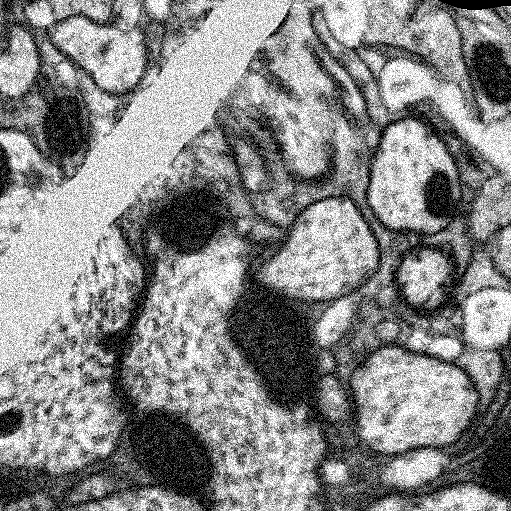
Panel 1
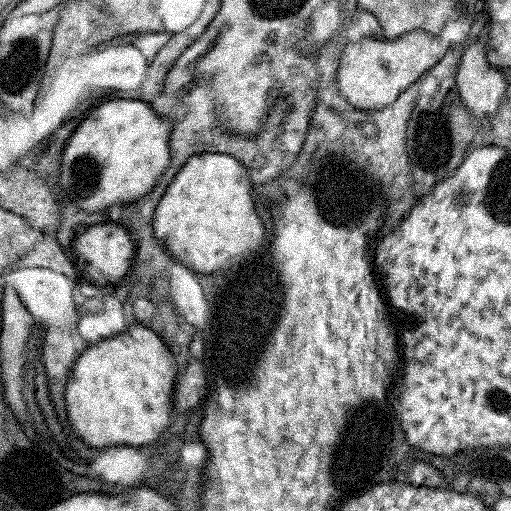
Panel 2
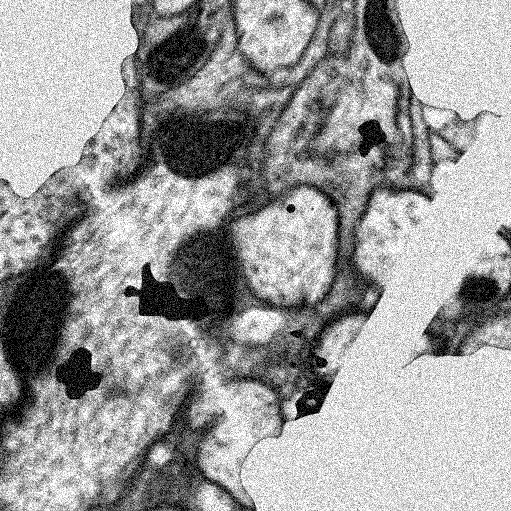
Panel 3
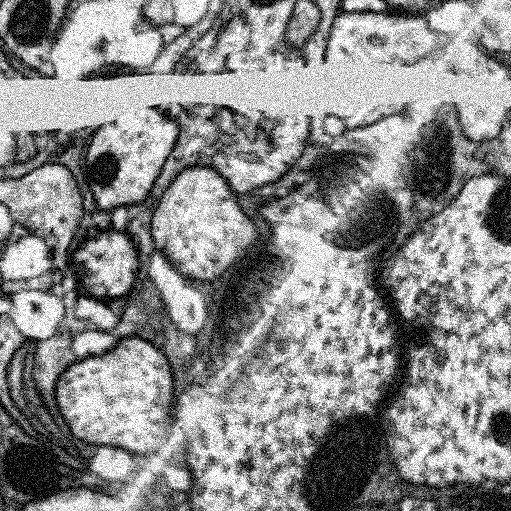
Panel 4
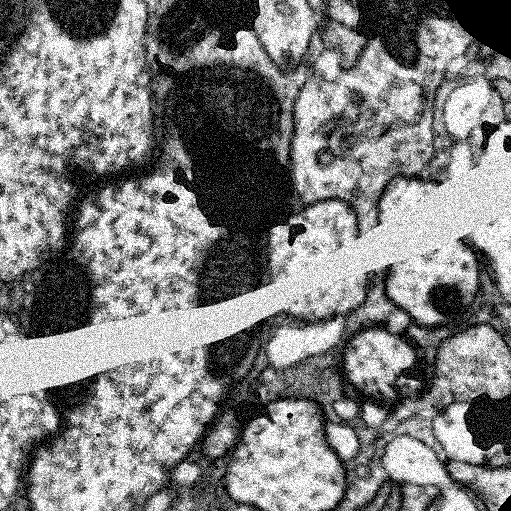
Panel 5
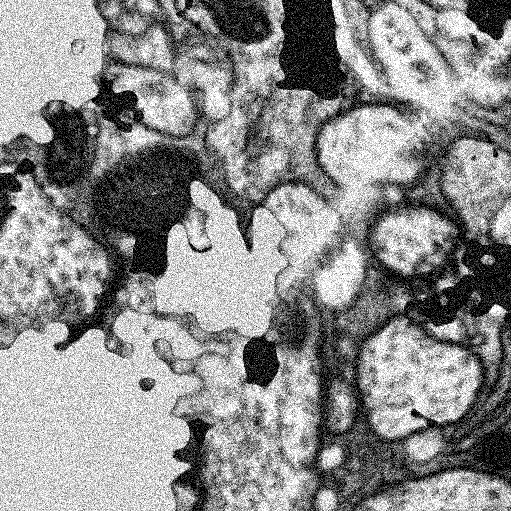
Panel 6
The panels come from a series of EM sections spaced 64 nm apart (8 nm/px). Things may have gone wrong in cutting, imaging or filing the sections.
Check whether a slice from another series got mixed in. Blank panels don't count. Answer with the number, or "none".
none

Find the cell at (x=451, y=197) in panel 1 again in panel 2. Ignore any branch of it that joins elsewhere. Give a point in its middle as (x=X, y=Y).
(x=116, y=156)

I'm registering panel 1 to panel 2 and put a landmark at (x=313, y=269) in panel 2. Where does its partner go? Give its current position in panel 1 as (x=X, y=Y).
(x=199, y=296)

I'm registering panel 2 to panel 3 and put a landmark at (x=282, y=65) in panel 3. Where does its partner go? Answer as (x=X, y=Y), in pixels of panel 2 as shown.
(x=344, y=95)

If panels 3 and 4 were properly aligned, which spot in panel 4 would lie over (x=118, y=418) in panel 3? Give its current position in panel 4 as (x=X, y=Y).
(x=232, y=483)

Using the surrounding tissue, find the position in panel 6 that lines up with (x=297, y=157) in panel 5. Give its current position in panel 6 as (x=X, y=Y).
(x=228, y=180)

